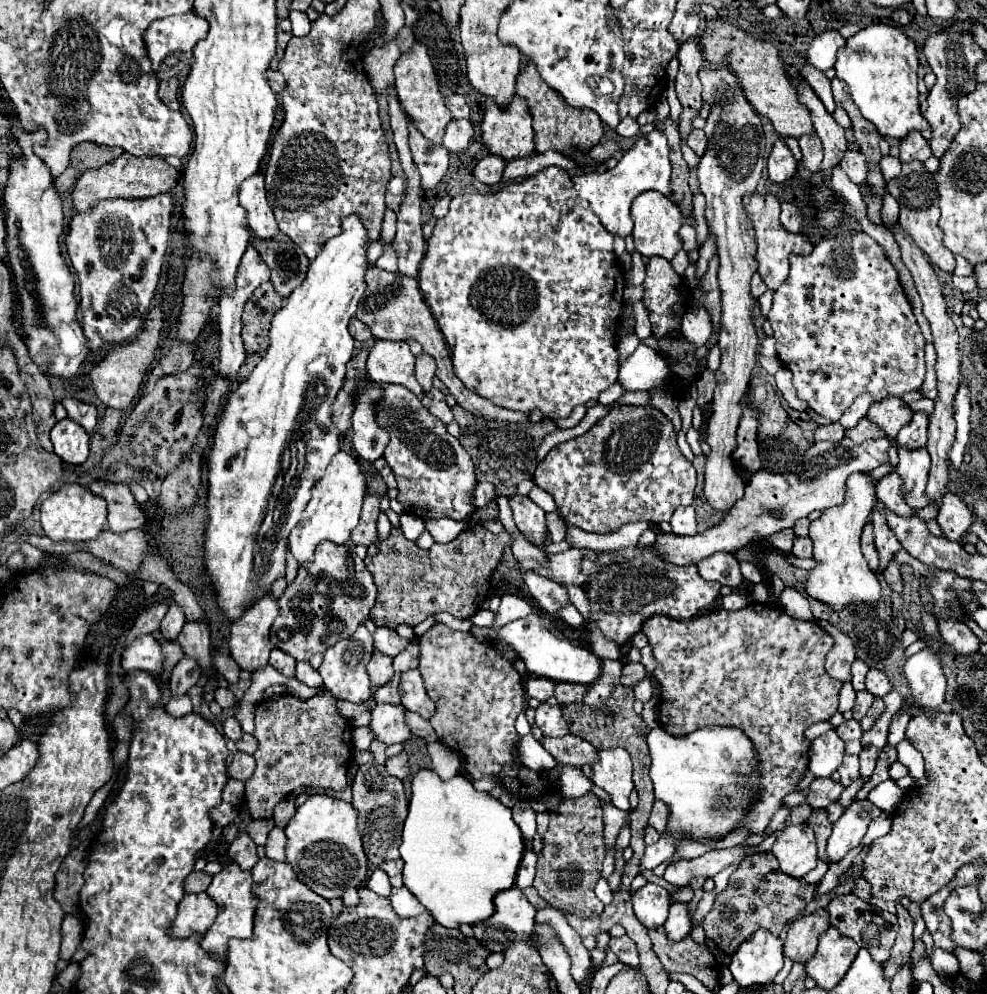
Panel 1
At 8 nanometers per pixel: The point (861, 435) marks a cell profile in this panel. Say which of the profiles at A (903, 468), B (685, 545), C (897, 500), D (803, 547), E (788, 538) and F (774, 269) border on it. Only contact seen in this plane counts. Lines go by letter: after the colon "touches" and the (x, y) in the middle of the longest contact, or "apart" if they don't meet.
A: apart
B: touches (865, 441)
C: apart
D: apart
E: apart
F: apart

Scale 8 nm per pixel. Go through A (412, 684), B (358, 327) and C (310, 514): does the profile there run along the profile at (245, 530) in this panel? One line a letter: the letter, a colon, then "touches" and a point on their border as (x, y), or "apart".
A: apart
B: touches (349, 331)
C: touches (309, 497)

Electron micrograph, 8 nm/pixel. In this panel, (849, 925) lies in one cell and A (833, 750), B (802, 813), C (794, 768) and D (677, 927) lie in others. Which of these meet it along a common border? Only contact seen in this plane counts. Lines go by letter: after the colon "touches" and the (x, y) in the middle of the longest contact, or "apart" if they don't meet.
A: apart
B: apart
C: apart
D: apart

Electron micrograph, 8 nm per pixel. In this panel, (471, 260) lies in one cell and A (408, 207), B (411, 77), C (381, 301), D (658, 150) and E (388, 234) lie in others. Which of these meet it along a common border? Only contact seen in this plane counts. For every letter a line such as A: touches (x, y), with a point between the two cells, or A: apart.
A: touches (422, 259)
B: apart
C: touches (448, 346)
D: touches (590, 207)
E: apart

